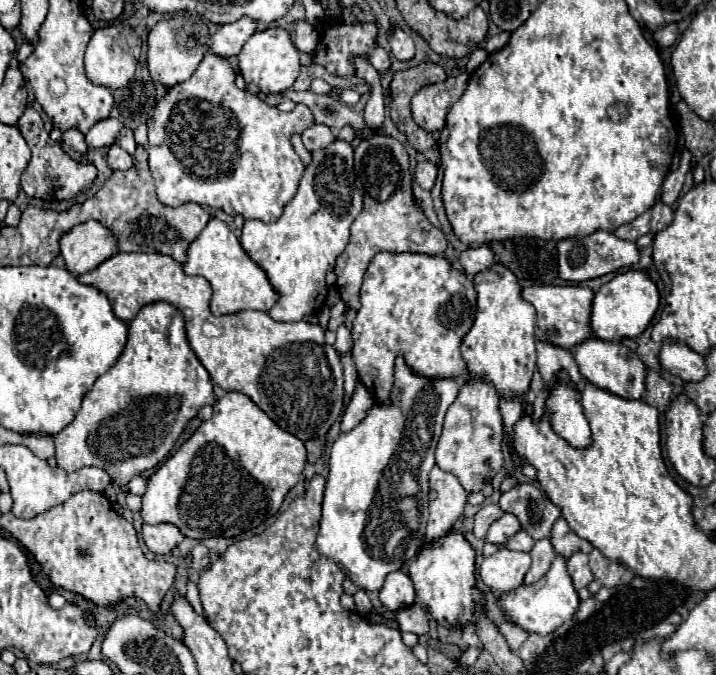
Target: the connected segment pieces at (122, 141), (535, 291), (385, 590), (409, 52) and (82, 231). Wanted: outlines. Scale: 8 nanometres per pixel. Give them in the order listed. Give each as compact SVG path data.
M124 129L120 131L120 135L116 137L116 143L126 149L130 155L134 155L134 149L136 149L136 141L134 141L134 133L130 129Z
M532 285L528 289L522 289L522 297L530 301L536 307L538 313L538 323L536 323L536 339L548 341L554 345L560 345L564 349L574 349L576 343L582 343L588 337L588 319L592 313L592 299L594 291L590 287L580 287L580 285Z
M394 571L386 577L384 587L380 589L380 601L390 609L390 611L398 611L402 607L412 605L416 599L416 591L414 591L414 583L412 579L402 573L402 571Z
M394 29L394 33L390 35L390 47L392 47L392 55L398 61L410 61L416 51L412 37L402 29Z
M86 221L86 223L80 223L76 227L72 227L70 231L66 231L62 237L60 237L60 255L64 257L66 261L66 269L76 273L76 275L82 275L82 273L88 273L92 269L96 269L102 261L106 261L108 257L112 257L116 253L116 239L114 235L110 233L108 227L104 227L102 223L98 221Z

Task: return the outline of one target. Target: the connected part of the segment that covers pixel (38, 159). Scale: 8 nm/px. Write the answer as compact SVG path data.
M26 107L24 115L20 115L16 127L20 129L22 137L26 139L28 147L32 149L32 159L28 163L28 167L22 173L22 183L20 187L26 191L28 197L42 197L42 199L70 199L74 195L78 195L80 191L84 191L94 179L96 179L96 167L94 165L84 165L74 161L60 143L52 141L48 131L44 129L42 117L34 107Z

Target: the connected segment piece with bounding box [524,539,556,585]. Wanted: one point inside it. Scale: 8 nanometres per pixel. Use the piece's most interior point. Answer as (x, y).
(543, 553)

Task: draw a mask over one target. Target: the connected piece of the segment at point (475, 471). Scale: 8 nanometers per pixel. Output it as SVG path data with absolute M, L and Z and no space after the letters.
M482 377L468 379L458 391L456 401L446 413L444 429L436 445L436 465L442 471L448 471L458 477L464 491L480 491L486 483L492 481L494 473L502 467L502 435L504 423L498 411L500 395Z

